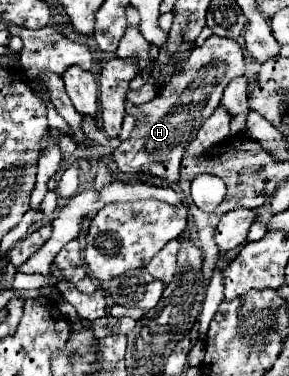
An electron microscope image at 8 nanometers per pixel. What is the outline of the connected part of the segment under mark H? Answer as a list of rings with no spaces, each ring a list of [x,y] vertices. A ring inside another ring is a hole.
[[[213,35],[205,45],[195,47],[187,63],[183,63],[183,71],[179,71],[179,75],[175,75],[153,101],[147,105],[125,103],[125,111],[135,117],[137,125],[131,131],[131,137],[113,151],[117,171],[131,175],[149,173],[153,177],[169,179],[171,185],[179,183],[179,165],[185,155],[183,147],[187,145],[187,139],[191,139],[191,135],[195,135],[205,119],[219,107],[225,87],[241,75],[245,75],[245,63],[237,41]]]

